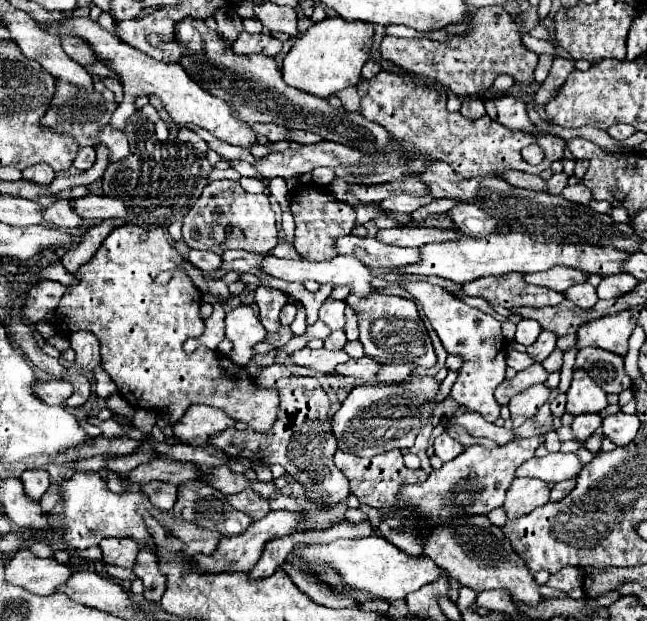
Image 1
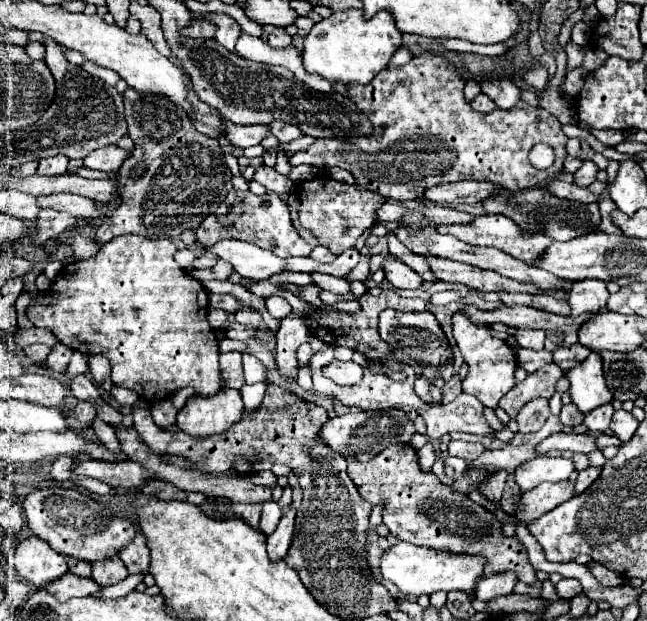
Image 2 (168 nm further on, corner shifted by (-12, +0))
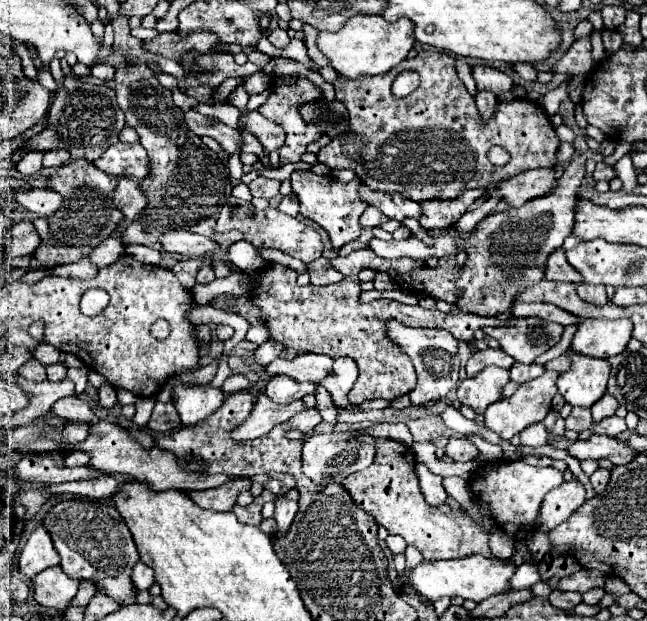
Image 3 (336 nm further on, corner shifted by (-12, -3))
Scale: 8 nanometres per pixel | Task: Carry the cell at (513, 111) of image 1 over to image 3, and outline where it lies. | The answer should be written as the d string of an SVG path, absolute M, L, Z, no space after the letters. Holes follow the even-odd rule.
M472 66L472 76L476 80L478 90L488 90L496 96L510 92L514 86L514 82L508 74L496 70L496 68L490 68L490 66Z

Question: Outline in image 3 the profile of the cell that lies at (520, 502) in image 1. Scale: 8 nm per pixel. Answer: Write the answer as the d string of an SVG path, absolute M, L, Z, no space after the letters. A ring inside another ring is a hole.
M570 480L548 492L540 506L540 516L536 518L536 530L550 532L556 524L568 520L568 516L586 502L586 490L578 480Z

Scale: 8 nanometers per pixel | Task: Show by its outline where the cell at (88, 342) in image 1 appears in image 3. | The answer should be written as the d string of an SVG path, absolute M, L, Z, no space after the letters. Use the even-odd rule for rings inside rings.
M104 382L100 388L98 388L98 394L100 394L100 406L104 408L112 408L116 404L116 390Z

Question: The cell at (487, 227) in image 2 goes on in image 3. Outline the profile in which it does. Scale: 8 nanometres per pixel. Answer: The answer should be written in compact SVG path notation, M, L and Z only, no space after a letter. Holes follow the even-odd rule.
M558 248L556 252L552 252L552 256L548 256L544 266L544 278L558 282L572 282L572 284L578 284L582 280L582 276L566 262L564 248Z

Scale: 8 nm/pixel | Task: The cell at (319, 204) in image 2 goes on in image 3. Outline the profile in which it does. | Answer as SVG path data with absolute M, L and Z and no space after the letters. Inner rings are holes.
M294 170L290 180L292 180L292 192L298 196L298 202L300 202L300 214L310 218L312 222L316 222L328 232L334 250L340 250L344 244L360 236L362 232L360 216L368 206L364 204L364 200L360 200L360 194L358 194L360 180L342 184L328 176L316 176L314 172L304 172L304 170Z

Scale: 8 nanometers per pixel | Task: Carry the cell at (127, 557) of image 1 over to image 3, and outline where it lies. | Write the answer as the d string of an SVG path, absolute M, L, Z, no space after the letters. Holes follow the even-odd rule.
M136 562L134 570L132 570L132 582L134 582L136 590L148 590L154 584L152 568L146 566L144 562Z

